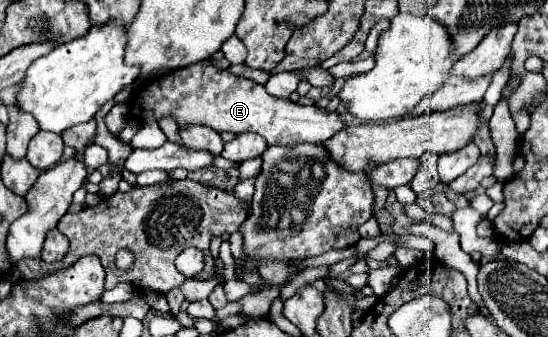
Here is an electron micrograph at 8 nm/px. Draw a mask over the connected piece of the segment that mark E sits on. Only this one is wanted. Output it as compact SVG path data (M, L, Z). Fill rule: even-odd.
M209 60L179 68L163 78L155 78L139 88L139 102L147 114L151 110L157 120L173 114L179 128L189 124L203 124L217 132L257 132L265 136L267 144L279 144L285 148L295 148L299 144L323 144L335 132L347 128L345 120L337 112L327 112L317 106L301 106L291 100L271 96L265 86L235 76L229 70L221 70Z

